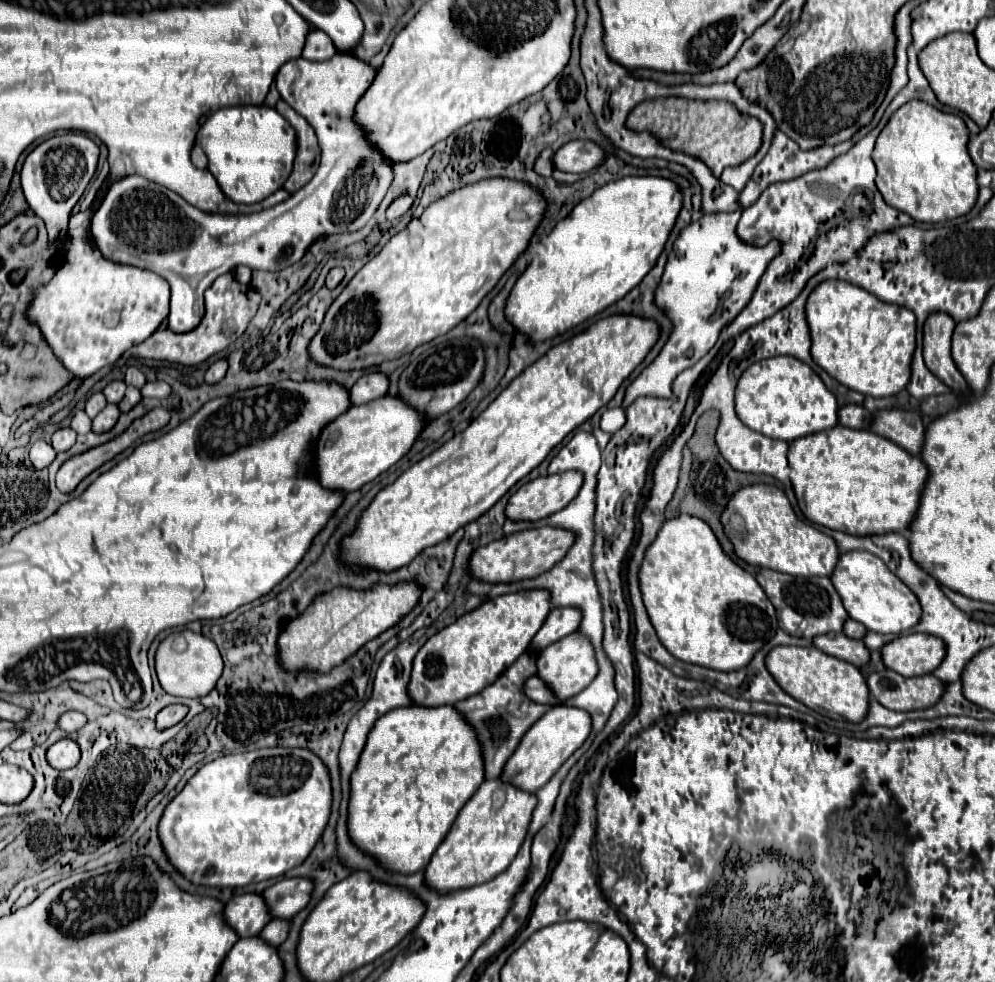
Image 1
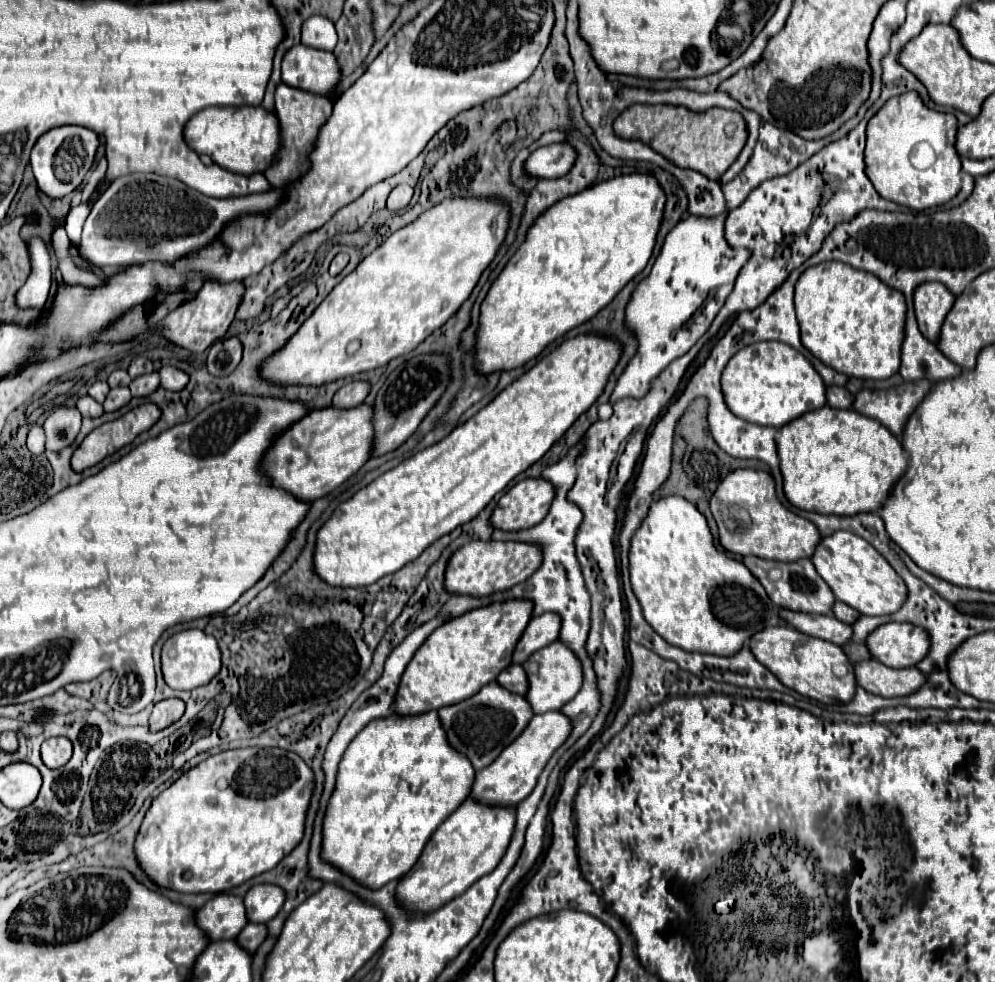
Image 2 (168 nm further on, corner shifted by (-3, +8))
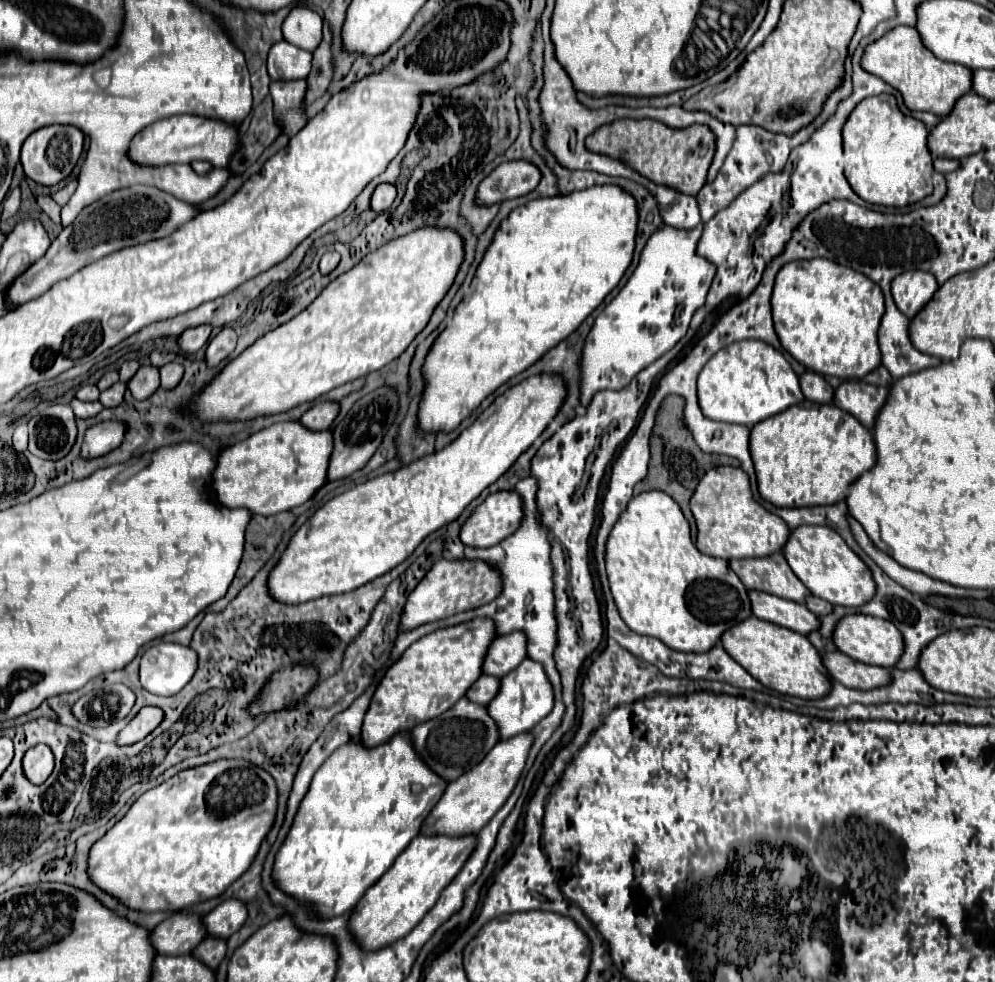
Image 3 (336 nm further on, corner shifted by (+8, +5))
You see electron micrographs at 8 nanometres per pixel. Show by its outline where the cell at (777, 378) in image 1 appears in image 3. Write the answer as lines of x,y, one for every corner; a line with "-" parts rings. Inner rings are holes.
741,340
719,350
699,372
697,396
707,418
743,426
753,426
803,400
799,378
785,356
761,340

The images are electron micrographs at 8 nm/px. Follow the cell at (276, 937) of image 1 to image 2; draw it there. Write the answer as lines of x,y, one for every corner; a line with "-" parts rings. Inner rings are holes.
248,923
246,927
244,927
244,931
236,937
236,941
246,949
246,951
256,951
260,945
262,945
262,941
266,939
266,935
268,935
268,927
264,925
264,923

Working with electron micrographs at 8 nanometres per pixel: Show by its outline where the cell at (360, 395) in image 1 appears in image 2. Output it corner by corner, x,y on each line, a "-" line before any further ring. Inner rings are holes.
352,381
348,385
344,385
332,399
334,407
356,407
360,403
364,403
364,399
370,393
370,383
368,381

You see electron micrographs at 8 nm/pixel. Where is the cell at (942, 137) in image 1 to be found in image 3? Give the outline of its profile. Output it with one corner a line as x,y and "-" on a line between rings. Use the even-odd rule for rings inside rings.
891,94
869,96
849,114
843,126
845,178
853,192
869,204
907,206
933,192
933,158
927,148
929,130
923,122
903,116

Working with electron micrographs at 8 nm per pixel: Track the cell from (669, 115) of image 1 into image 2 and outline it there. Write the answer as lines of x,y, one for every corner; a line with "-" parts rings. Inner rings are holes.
634,105
618,115
614,131
624,139
640,139
678,167
702,171
710,179
720,179
722,173
736,161
748,139
748,127
738,111
712,107
694,113
680,105

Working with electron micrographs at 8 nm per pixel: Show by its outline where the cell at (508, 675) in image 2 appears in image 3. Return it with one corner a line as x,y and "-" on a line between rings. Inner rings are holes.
479,676
479,680
467,690
467,698
475,704
481,704
481,706
487,706
495,694
499,692
499,678
493,678
493,676

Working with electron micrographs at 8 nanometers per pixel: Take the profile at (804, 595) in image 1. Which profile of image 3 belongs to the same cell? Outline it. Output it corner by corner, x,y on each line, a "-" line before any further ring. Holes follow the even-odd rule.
781,552
763,558
731,560
729,566
747,588
769,592
793,602
803,602
803,598
809,594
803,582
799,582
793,570
789,570

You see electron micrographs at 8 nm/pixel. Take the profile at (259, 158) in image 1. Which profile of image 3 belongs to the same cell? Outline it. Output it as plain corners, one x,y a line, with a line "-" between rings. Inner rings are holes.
183,114
183,116
163,118
143,128
141,134
137,134
131,140
127,156
131,158
131,162
139,162
139,166
191,164
193,160
207,160
215,168
227,168
227,162
231,160
231,154
235,152
237,144
239,144
237,128
233,128
231,124

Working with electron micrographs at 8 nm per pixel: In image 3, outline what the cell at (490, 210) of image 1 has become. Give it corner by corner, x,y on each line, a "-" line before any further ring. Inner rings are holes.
425,226
421,230
415,230
403,238
395,238
391,242
387,242
385,246
381,246
377,252
373,254
367,254
359,264
355,264
349,272
345,272
343,276
335,278
321,294
315,302
311,302
311,306
307,306
303,312
299,312
295,318
291,318
291,322
285,322
283,326
267,332
265,336
261,336
259,340
255,340
249,348
245,348
235,360
227,362
227,366
211,380
203,386
203,394
199,394
199,398
195,398
195,414
199,414
199,418
203,418
203,424
207,422
245,422
245,420
253,420
255,416
271,416
271,414
281,414
281,412
287,412
303,402
313,402
317,400
319,396
327,394
329,390
337,388
337,386
343,386
347,382
353,382
355,378
363,378
379,368
383,368
385,364
389,364
391,360
395,360
411,342
413,338
427,326
435,306
443,300
445,292
449,290
449,286
453,284
453,278
459,270
463,262
463,240
459,234
455,234
453,230
449,228
435,228
435,226

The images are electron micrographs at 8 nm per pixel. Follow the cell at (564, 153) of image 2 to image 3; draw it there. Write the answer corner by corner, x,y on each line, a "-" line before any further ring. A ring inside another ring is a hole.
511,160
499,164
489,176
485,176
475,194
477,206
491,206
503,200
529,194
541,180
539,170
525,160

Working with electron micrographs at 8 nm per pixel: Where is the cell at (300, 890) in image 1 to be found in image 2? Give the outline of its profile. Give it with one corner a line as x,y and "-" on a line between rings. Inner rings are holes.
270,883
254,885
244,897
248,921
268,923
270,919
274,919
274,915
278,915
284,901
286,901
286,891
282,891
278,885

